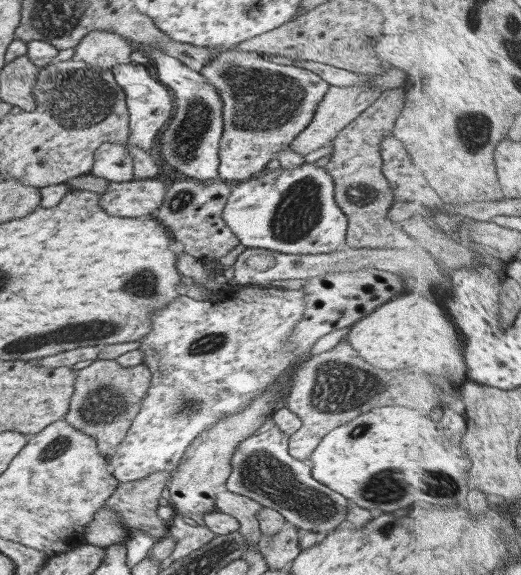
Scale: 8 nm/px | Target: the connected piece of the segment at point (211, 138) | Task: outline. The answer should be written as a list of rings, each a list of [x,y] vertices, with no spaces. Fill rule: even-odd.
[[[152,44],[149,46],[153,50],[145,60],[154,64],[156,79],[173,92],[173,104],[175,104],[173,118],[169,120],[167,128],[160,136],[159,154],[169,168],[177,170],[183,176],[188,176],[194,181],[216,180],[219,139],[223,130],[222,98],[201,72],[189,70],[187,66],[167,56],[156,46]]]

